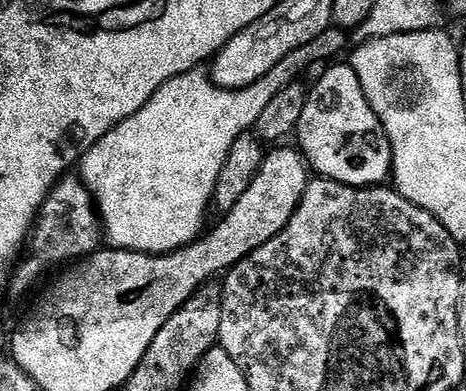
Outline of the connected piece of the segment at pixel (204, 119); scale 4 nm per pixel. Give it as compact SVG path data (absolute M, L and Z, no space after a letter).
M308 47L294 49L294 53L289 53L287 57L282 57L282 61L278 61L278 65L274 65L274 69L270 69L270 73L266 73L266 77L254 81L254 85L243 87L237 91L222 89L219 85L212 82L211 74L204 72L203 75L203 70L200 69L182 73L178 77L166 81L166 85L162 85L162 89L158 89L158 93L154 93L154 97L150 97L150 101L146 101L146 105L142 105L142 109L138 109L138 113L134 113L134 117L126 117L126 121L122 121L114 129L110 129L110 133L106 133L106 137L96 140L95 145L80 160L78 175L79 178L84 180L84 184L88 186L88 191L91 193L93 199L96 200L96 210L100 213L100 222L103 226L107 242L113 248L122 251L144 251L147 255L167 255L168 252L185 247L188 243L195 243L197 239L201 238L202 232L205 230L204 214L210 211L210 204L213 202L213 195L215 193L215 183L222 172L222 165L226 161L230 147L240 134L255 128L262 109L266 109L266 105L270 105L270 100L277 93L282 93L282 89L286 89L288 83L301 78L300 74L308 67L309 53Z

